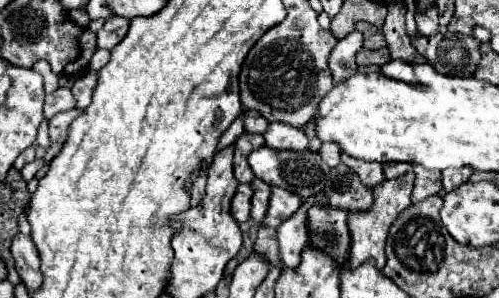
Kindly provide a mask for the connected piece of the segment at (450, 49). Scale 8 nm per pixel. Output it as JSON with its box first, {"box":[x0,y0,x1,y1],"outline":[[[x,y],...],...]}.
{"box":[412,33,480,77],"outline":[[[436,33],[432,37],[416,35],[412,41],[418,53],[422,53],[428,63],[444,75],[460,75],[470,77],[474,75],[474,69],[478,65],[480,49],[474,37],[458,35],[458,33]]]}

